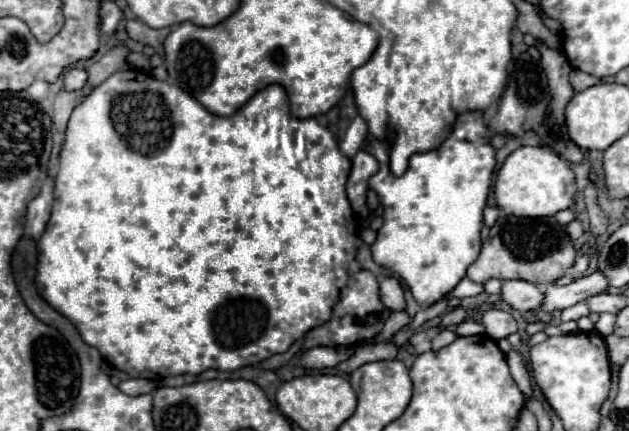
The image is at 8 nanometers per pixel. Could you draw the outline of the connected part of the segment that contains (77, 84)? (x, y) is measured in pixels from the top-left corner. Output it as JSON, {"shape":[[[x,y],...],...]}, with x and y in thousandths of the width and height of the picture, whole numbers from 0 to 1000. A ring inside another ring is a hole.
{"shape":[[[113,158],[107,172],[103,172],[103,195],[100,204],[103,209],[129,209],[138,190],[138,167],[132,158]]]}

